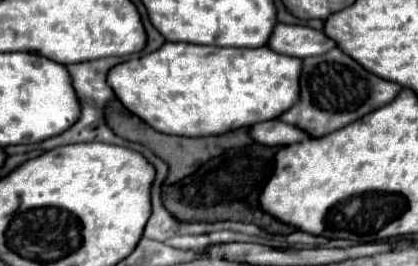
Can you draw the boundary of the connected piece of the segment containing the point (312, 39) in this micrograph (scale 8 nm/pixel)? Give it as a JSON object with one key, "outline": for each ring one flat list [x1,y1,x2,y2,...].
{"outline":[[276,24,276,32,272,32,272,40,268,40,266,46,278,54,308,58,308,56,322,56,336,44,334,40,324,36,324,32,318,32,308,26]]}

